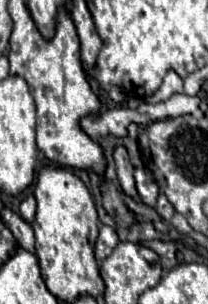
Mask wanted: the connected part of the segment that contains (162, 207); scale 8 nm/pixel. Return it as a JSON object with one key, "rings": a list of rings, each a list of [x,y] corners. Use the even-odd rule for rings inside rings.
{"rings":[[[159,194],[159,198],[157,198],[157,206],[155,206],[155,210],[159,212],[159,216],[163,216],[165,220],[171,220],[171,216],[173,216],[173,206],[171,206],[171,202],[165,198],[165,194]]]}

